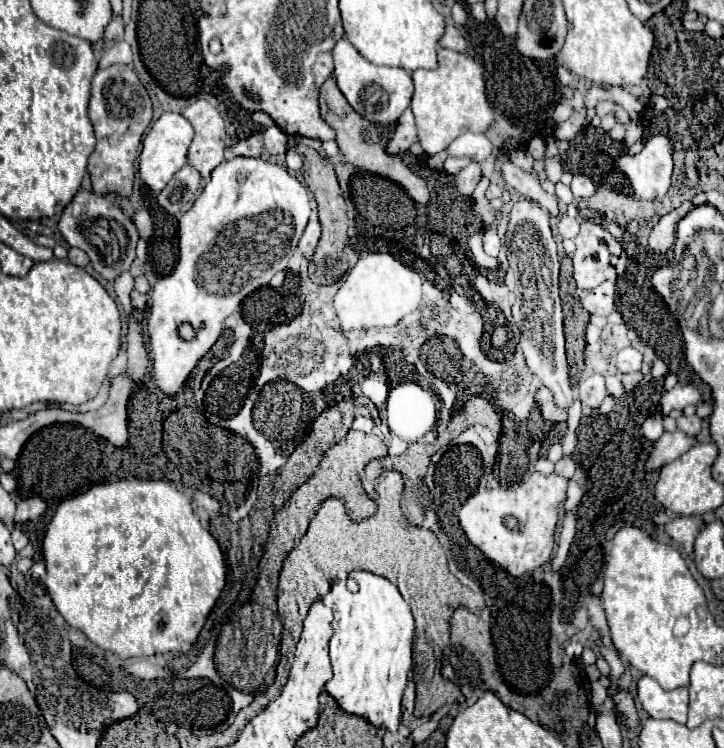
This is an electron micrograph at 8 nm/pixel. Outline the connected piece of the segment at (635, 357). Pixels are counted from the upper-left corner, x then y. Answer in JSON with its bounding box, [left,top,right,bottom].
[616,347,642,373]

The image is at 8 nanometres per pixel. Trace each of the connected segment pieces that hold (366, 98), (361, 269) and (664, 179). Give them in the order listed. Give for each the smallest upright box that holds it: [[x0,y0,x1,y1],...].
[[334,37,412,125],[334,253,422,331],[618,135,672,201]]

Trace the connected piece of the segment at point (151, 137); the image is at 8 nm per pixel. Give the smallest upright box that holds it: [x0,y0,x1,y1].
[138,113,194,193]

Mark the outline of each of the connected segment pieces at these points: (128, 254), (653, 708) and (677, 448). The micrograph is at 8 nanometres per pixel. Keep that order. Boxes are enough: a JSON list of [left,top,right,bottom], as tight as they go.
[[58,187,138,281],[636,675,688,723],[646,429,698,469]]

